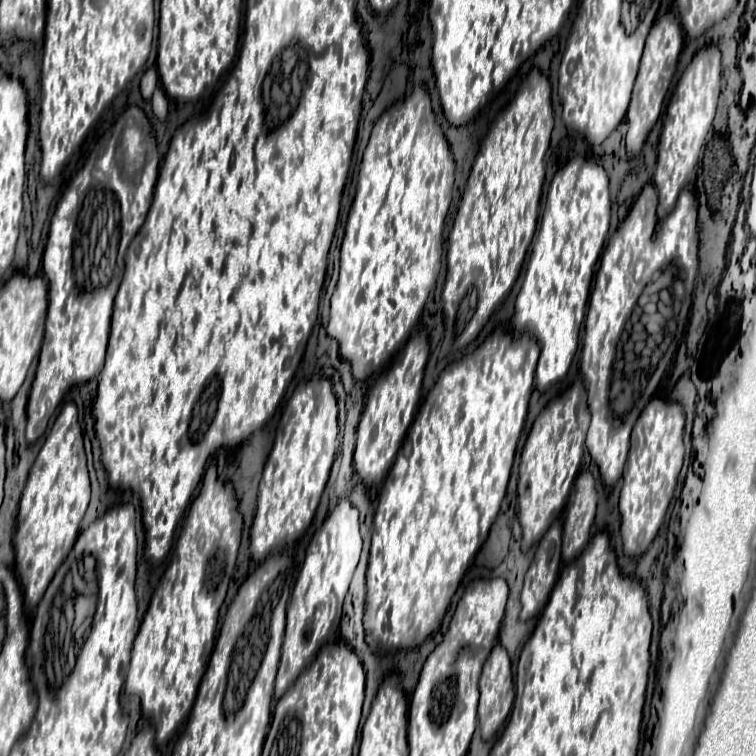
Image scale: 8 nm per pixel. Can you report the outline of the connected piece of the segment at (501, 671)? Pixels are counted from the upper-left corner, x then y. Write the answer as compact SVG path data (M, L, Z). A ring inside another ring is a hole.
M497 644L491 650L487 662L483 664L479 690L481 690L479 726L481 726L481 738L483 742L487 742L495 738L501 726L507 722L515 700L511 660L501 644Z

